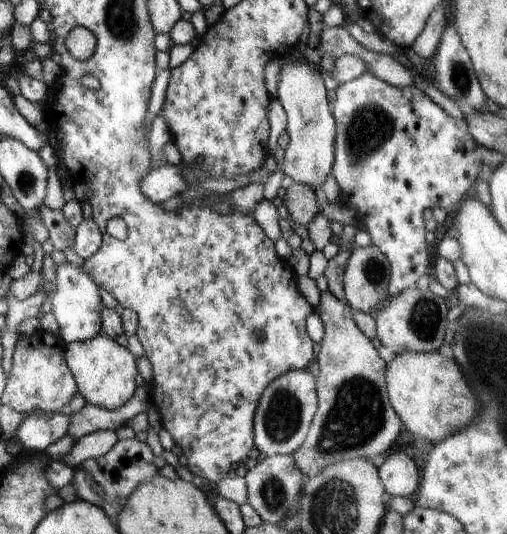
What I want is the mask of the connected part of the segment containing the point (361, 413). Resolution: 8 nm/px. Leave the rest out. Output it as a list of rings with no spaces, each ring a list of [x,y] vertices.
[[[330,291],[321,293],[319,307],[320,319],[324,324],[324,337],[320,342],[320,353],[315,357],[315,361],[320,366],[320,373],[316,378],[317,411],[304,443],[292,455],[296,467],[306,477],[315,477],[324,467],[340,461],[371,460],[375,455],[387,455],[394,450],[392,443],[398,439],[398,435],[405,433],[386,393],[386,364],[374,349],[371,340],[358,329],[354,317],[355,310]]]

